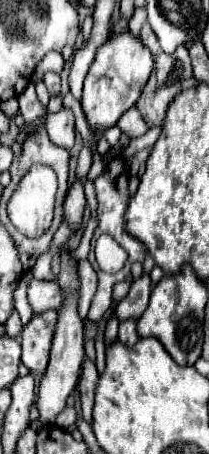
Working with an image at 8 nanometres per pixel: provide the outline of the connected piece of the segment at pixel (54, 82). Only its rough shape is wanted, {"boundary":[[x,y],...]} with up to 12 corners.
{"boundary":[[44,74],[48,94],[52,98],[60,92],[60,74]]}

